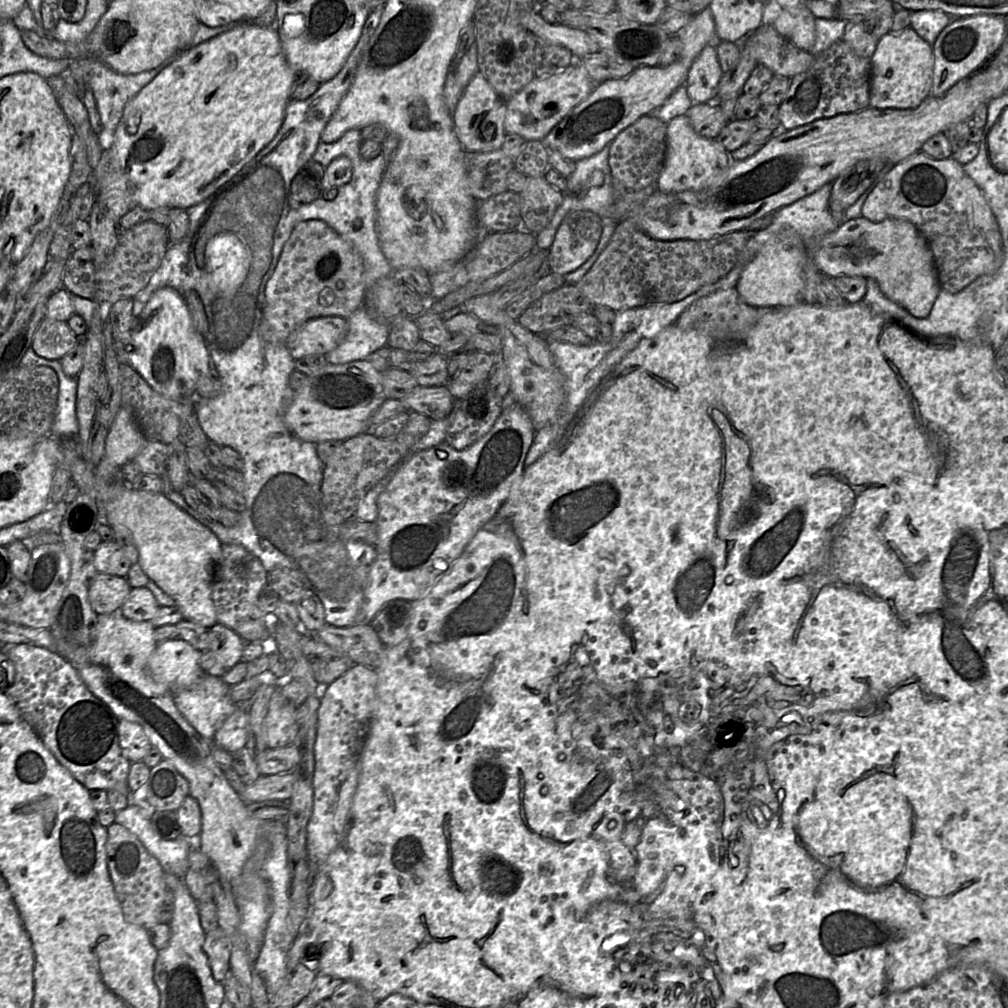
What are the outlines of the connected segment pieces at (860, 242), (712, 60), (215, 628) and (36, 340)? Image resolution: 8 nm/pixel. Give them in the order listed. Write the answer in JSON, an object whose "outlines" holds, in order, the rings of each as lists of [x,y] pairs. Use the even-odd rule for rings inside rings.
{"outlines":[[[[860,217],[848,220],[821,238],[814,262],[822,275],[829,278],[860,276],[876,281],[884,296],[919,318],[929,316],[941,291],[926,239],[912,223],[903,219],[872,222]]],[[[714,41],[702,49],[690,67],[685,86],[692,104],[715,101],[722,75],[717,59],[717,42]]],[[[216,622],[208,629],[209,650],[230,669],[242,660],[245,642],[231,628]]],[[[45,318],[37,329],[30,347],[41,357],[60,360],[79,343],[80,338],[67,321]]]]}

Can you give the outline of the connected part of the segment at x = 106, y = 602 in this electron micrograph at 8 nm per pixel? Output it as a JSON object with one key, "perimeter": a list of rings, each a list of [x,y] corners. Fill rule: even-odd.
{"perimeter":[[[98,573],[89,588],[89,600],[97,614],[120,610],[130,592],[125,577]]]}

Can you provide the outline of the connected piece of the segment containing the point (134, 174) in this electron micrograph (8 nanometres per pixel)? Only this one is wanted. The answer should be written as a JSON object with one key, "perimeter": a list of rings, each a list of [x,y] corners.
{"perimeter":[[[256,22],[237,24],[177,55],[172,63],[161,70],[151,82],[127,102],[121,121],[111,139],[111,144],[107,146],[107,148],[115,149],[120,165],[135,185],[137,207],[145,210],[159,207],[178,207],[187,210],[212,196],[274,139],[283,123],[286,107],[290,100],[291,87],[296,78],[297,74],[284,55],[275,27],[260,26]]]}

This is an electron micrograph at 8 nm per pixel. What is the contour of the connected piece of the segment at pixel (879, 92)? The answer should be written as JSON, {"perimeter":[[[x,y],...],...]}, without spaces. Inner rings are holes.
{"perimeter":[[[912,28],[888,32],[882,36],[870,58],[870,107],[877,109],[911,109],[919,106],[931,93],[934,55],[932,45]]]}

